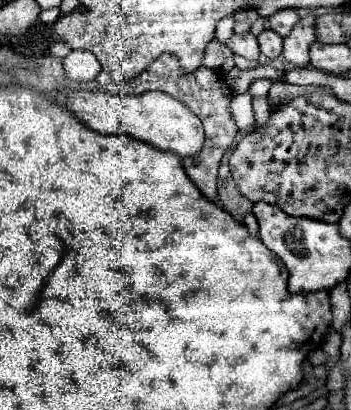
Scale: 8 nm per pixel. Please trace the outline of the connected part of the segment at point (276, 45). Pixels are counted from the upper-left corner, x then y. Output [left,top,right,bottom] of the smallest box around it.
[259,30,283,60]

